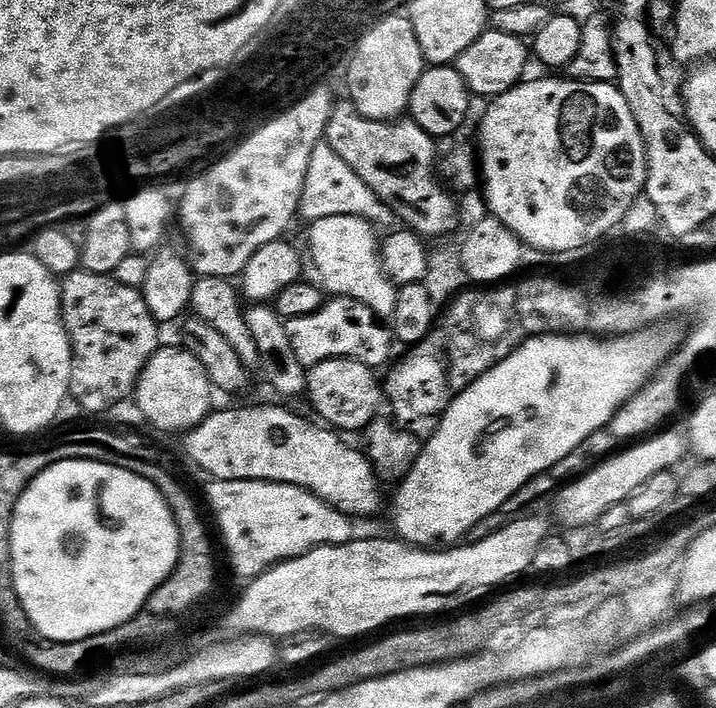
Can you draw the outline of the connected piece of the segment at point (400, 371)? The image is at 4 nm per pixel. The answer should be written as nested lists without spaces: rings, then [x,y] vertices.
[[[433,330],[423,342],[413,344],[405,351],[408,353],[401,358],[400,364],[391,365],[392,373],[389,374],[388,381],[385,379],[382,384],[382,392],[386,397],[387,407],[388,404],[392,407],[391,415],[395,423],[417,434],[427,433],[434,424],[434,410],[440,412],[440,406],[448,406],[450,403],[448,360],[434,358],[436,348],[445,343],[443,331]]]

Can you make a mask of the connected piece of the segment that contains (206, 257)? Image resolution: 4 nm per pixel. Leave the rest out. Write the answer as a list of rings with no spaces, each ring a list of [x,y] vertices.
[[[321,86],[312,91],[297,104],[273,116],[267,124],[255,129],[224,157],[211,165],[207,172],[200,173],[191,181],[192,184],[178,200],[178,224],[184,227],[184,236],[188,239],[187,259],[197,277],[223,276],[236,278],[254,258],[262,246],[281,239],[284,231],[297,219],[302,198],[302,186],[306,182],[306,166],[310,166],[310,154],[314,154],[314,146],[324,140],[324,131],[334,107],[334,99]]]

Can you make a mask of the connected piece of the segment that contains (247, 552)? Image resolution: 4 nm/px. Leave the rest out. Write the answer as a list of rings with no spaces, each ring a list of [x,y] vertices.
[[[213,479],[211,483],[208,488],[208,504],[216,515],[216,524],[220,527],[221,534],[224,535],[224,544],[228,547],[232,568],[240,576],[255,578],[284,560],[293,560],[315,548],[347,544],[353,539],[353,521],[304,488],[289,484],[271,484],[269,480]]]

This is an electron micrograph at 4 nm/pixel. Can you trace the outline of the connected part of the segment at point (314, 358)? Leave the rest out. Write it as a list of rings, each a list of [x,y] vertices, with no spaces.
[[[345,296],[325,299],[314,314],[287,321],[290,346],[294,346],[294,355],[306,370],[327,360],[357,360],[368,368],[380,370],[384,363],[389,363],[388,355],[394,345],[391,331],[380,324],[383,324],[381,317],[375,316],[365,304]]]

